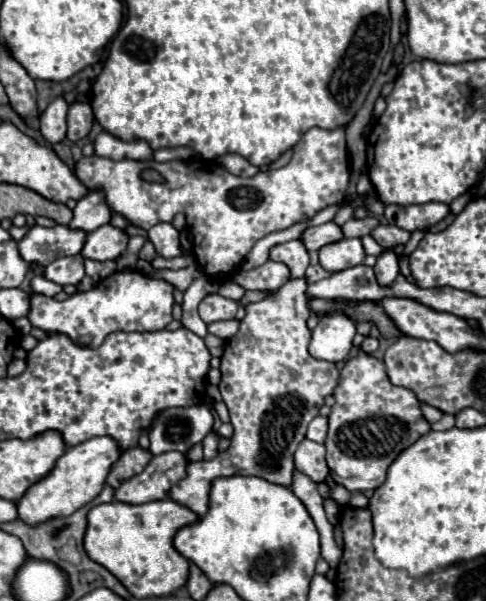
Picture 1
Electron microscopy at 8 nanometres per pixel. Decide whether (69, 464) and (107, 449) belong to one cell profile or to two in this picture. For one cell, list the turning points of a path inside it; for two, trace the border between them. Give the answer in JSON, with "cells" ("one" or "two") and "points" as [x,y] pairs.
{"cells":"one","points":[[94,452]]}

